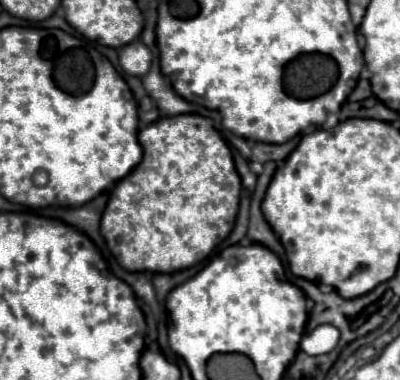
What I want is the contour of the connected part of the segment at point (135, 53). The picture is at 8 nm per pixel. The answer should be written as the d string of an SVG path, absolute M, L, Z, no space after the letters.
M134 40L128 46L122 46L118 54L120 54L120 66L126 74L144 76L150 70L152 54L140 40Z

